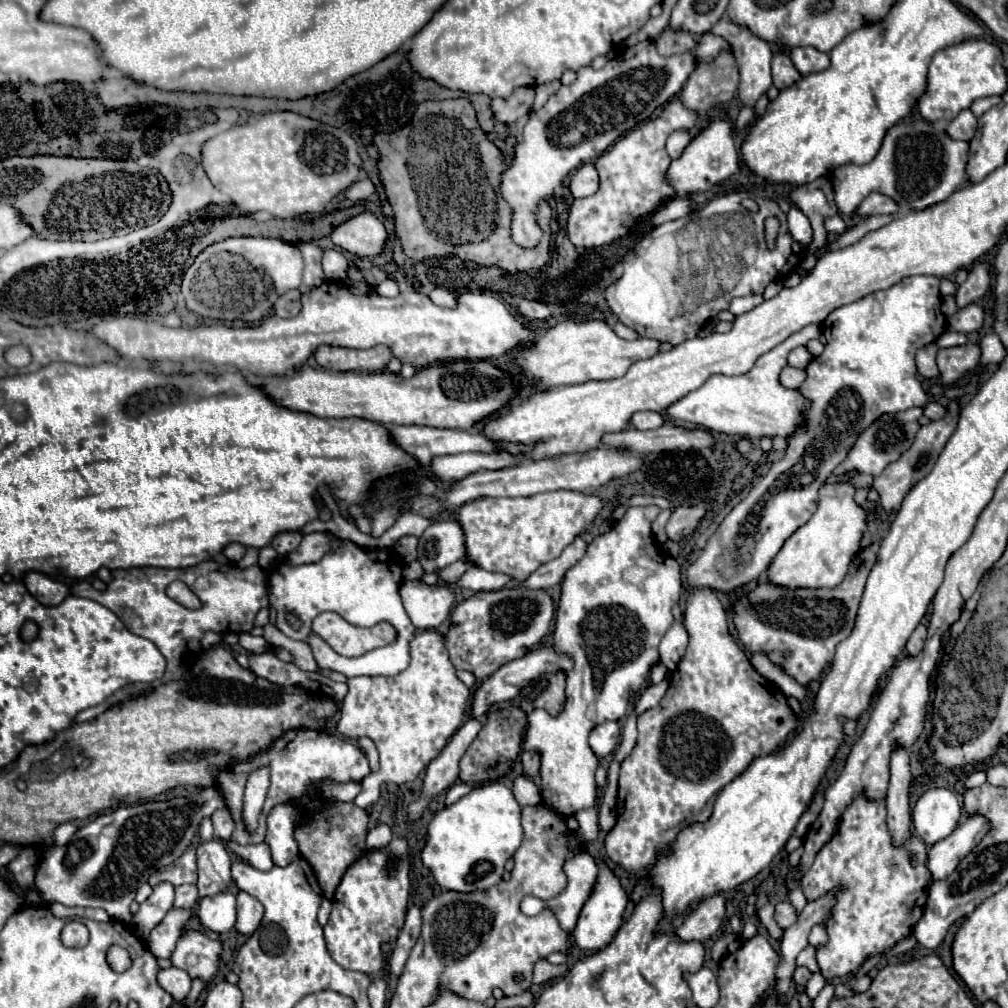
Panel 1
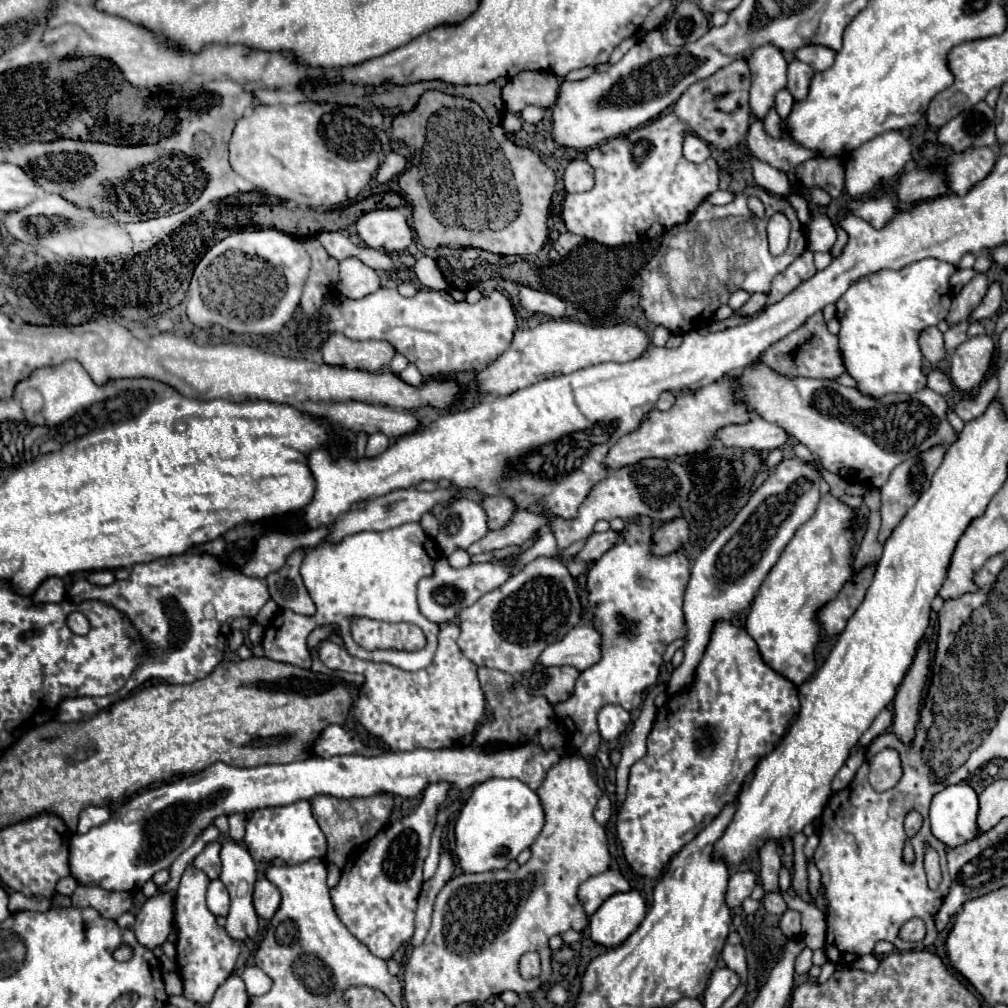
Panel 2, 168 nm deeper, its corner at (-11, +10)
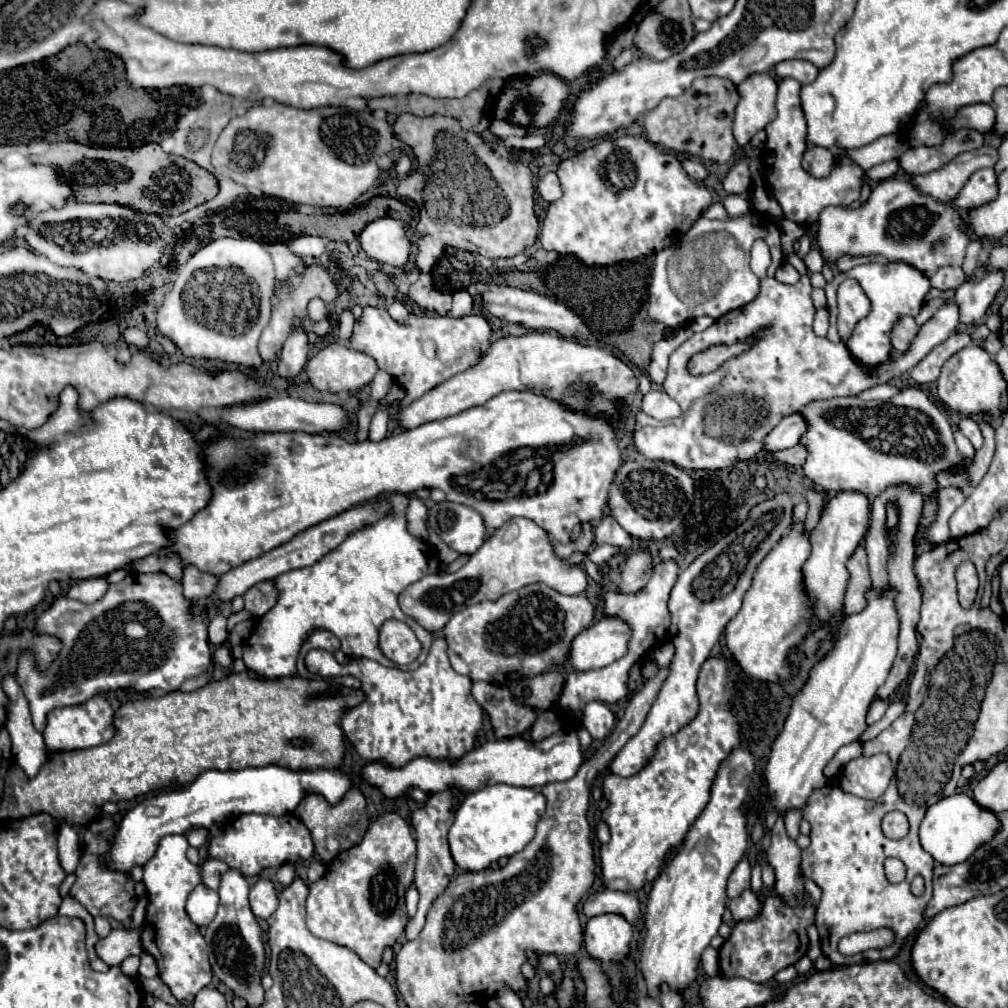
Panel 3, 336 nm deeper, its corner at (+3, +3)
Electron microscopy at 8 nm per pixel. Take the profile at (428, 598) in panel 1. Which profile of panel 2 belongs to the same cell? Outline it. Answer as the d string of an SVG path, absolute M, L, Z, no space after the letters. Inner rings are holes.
M438 558L434 564L434 574L426 576L418 582L418 606L420 612L436 624L442 622L452 622L458 612L466 606L472 606L480 596L484 596L486 592L502 586L508 578L510 578L510 566L508 562L504 564L470 564L466 568L452 568L446 558Z

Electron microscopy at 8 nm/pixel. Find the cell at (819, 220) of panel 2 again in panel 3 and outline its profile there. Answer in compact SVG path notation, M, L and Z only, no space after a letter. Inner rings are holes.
M810 249L810 253L804 257L804 263L806 263L808 271L818 273L818 271L822 271L824 259L822 259L822 255L820 255L820 251L818 251L818 249Z

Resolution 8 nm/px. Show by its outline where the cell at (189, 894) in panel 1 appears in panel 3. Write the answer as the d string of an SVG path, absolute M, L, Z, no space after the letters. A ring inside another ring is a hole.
M184 835L162 837L154 857L144 865L148 907L140 939L144 951L156 959L160 977L172 989L176 999L192 1003L196 993L212 981L212 971L206 953L206 941L184 911L190 891L200 883L200 871L186 859L186 849L188 841Z

